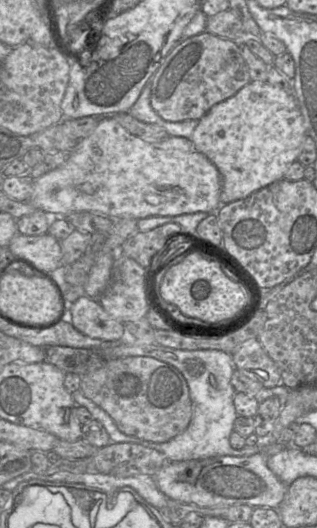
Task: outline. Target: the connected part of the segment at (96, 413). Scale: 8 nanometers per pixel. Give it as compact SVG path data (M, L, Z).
M151 344L150 349L144 349L144 351L145 356L174 366L184 376L192 402L191 421L186 429L174 438L166 442L154 443L122 433L112 418L102 408L85 397L80 389L73 392L71 395L75 403L85 407L93 419L104 426L111 442L130 442L155 449L162 453L169 462L205 459L214 456L251 456L258 452L263 452L270 457L286 448L282 443L265 443L265 441L261 445L244 446L241 449L235 449L230 445L229 437L234 431L234 421L238 416L233 402L236 391L231 384L231 376L235 369L231 354L214 349L180 350L158 344Z

